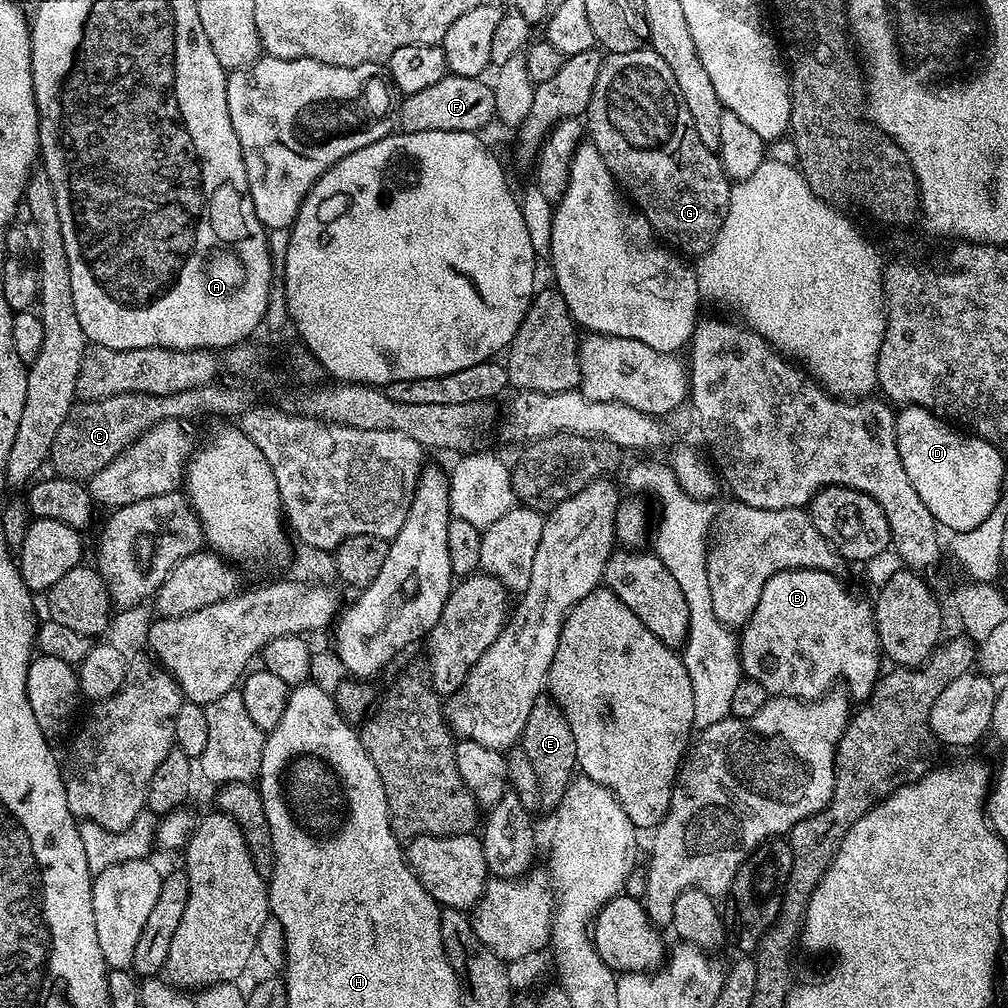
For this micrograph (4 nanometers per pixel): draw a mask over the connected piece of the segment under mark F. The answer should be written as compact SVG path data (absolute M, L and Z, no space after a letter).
M443 76L434 82L434 86L426 86L426 90L404 96L401 101L398 104L398 124L405 132L446 130L479 133L480 128L493 123L496 114L491 83L475 76Z

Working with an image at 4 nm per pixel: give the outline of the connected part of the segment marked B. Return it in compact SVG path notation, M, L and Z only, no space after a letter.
M795 568L794 570L782 570L776 572L762 586L762 598L758 598L758 606L754 606L754 614L742 626L744 633L739 633L738 649L740 652L740 667L743 675L754 682L762 682L762 686L772 696L793 696L799 700L819 700L827 692L833 691L835 680L848 680L846 692L853 701L864 702L876 686L877 680L882 675L880 660L882 661L882 651L879 642L879 636L876 633L875 618L873 616L873 605L862 597L855 596L842 581L839 580L836 572L827 572L826 570L814 570L813 568Z

